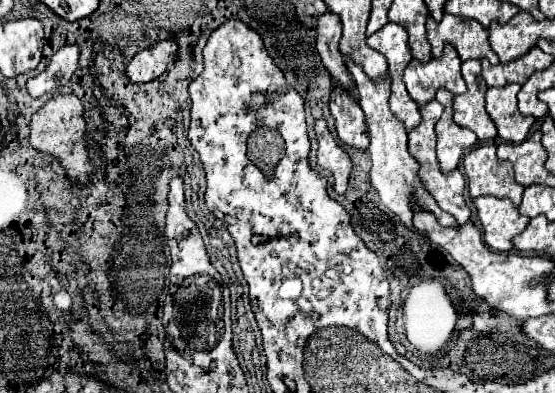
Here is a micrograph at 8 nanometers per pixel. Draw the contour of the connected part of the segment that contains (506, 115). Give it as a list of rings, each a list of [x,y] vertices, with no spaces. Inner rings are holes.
[[[505,85],[487,89],[487,113],[497,127],[497,135],[509,143],[525,141],[535,117],[525,117],[517,111],[517,91],[521,85]]]

